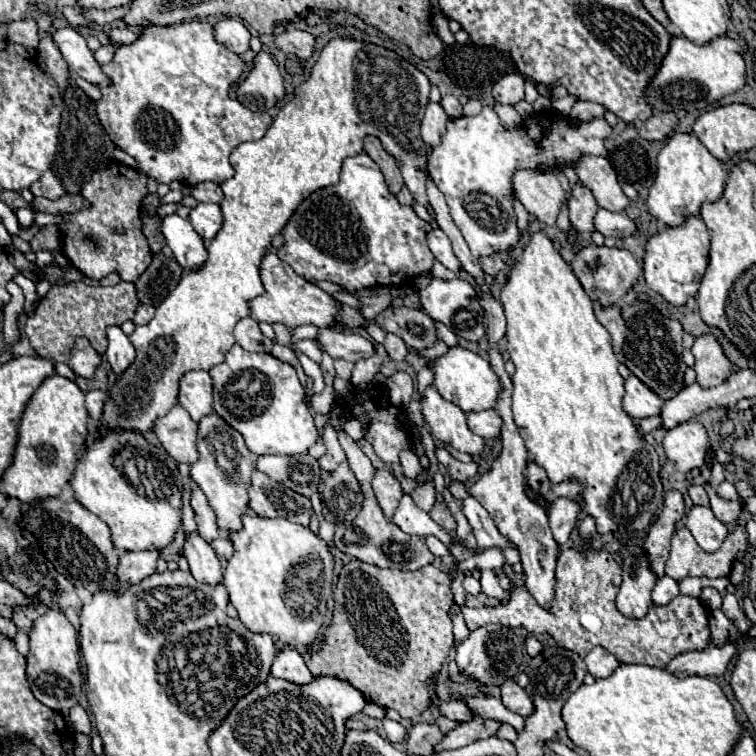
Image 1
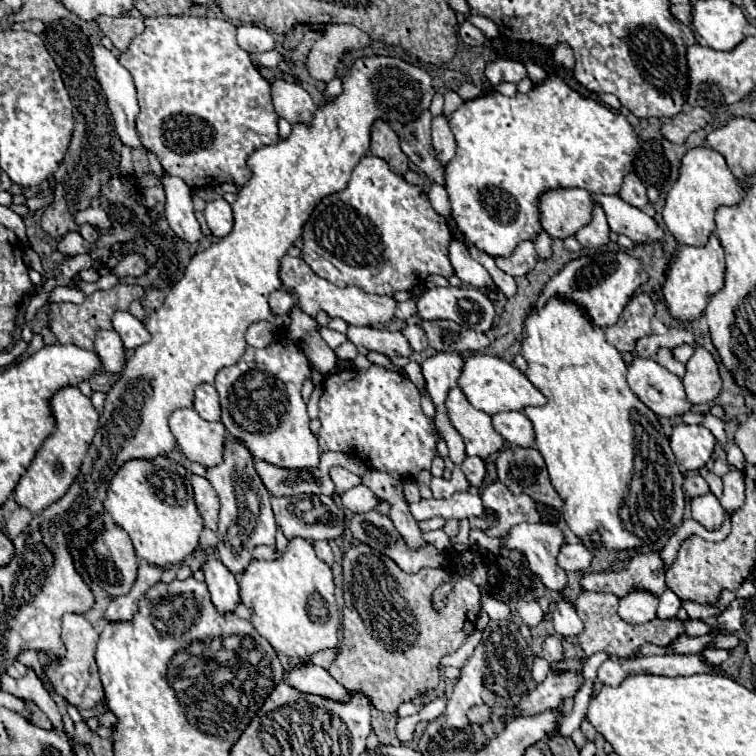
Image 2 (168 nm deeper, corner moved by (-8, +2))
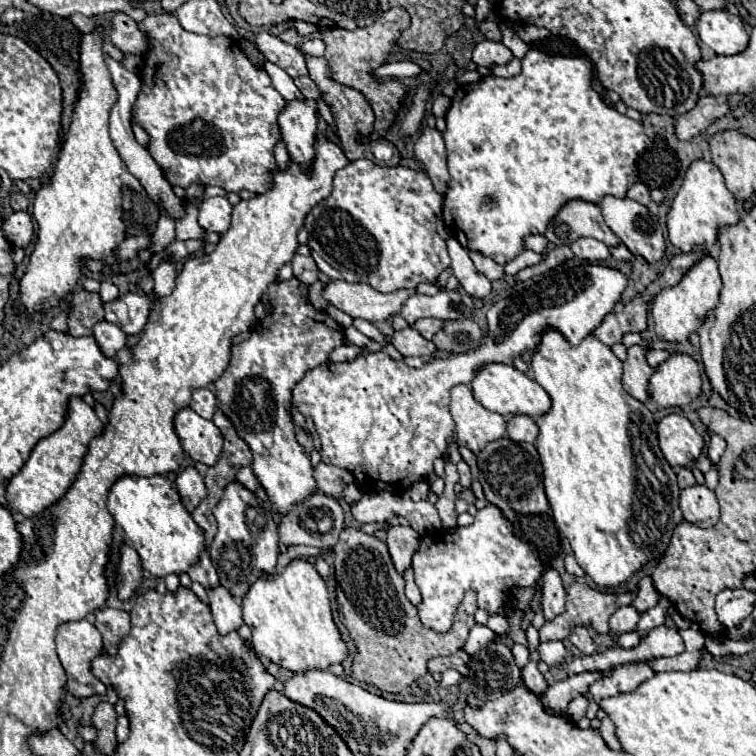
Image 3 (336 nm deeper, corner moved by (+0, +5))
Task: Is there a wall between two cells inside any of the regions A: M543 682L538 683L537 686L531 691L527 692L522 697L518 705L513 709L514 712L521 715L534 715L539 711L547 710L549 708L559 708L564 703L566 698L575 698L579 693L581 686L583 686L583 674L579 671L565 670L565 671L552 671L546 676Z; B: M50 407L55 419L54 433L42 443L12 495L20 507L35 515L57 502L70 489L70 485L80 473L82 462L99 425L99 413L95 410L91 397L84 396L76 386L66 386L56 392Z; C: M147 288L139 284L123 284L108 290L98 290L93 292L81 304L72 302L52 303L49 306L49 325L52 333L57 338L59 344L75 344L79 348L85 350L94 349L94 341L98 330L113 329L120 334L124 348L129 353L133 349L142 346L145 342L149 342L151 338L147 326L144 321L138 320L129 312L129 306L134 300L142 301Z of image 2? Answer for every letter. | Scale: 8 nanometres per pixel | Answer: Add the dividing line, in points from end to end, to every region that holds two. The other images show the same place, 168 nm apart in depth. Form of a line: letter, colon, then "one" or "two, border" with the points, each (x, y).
A: one
B: one
C: two, border (128, 311), (118, 309), (111, 316), (110, 320), (113, 328)

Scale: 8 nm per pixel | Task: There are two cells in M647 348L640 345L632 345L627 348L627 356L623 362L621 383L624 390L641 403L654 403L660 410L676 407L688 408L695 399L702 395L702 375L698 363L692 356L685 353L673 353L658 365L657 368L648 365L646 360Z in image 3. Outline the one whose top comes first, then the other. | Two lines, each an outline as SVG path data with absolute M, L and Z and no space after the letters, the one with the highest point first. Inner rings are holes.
M632 345L627 348L627 356L623 362L621 383L624 390L641 403L651 402L649 395L649 376L656 368L648 365L646 360L647 348L640 345Z
M673 353L658 365L656 371L649 376L649 395L651 403L660 410L672 409L676 407L688 408L695 399L700 399L702 395L702 375L698 363L692 356L685 353Z

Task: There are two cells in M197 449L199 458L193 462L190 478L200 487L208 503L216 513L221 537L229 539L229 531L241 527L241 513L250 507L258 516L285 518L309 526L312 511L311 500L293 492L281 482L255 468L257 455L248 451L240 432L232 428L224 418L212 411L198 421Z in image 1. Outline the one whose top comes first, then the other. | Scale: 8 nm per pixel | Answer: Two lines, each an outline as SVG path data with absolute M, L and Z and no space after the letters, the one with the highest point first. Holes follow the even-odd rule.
M212 411L198 421L197 449L199 458L193 462L190 478L200 487L208 503L216 513L221 537L229 539L229 531L241 527L241 513L249 508L248 488L257 455L248 451L240 432L232 428L224 418Z
M257 468L249 481L248 499L249 507L258 516L281 517L309 526L312 511L309 497L293 492Z

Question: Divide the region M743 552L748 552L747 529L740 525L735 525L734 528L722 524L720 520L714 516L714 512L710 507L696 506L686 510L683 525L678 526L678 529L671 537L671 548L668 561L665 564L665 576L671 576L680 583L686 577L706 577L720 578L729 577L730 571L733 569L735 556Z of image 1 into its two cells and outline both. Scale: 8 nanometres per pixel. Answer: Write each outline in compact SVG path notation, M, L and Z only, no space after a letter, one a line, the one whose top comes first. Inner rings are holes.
M696 505L686 510L683 525L694 536L698 550L709 553L719 550L731 530L714 516L710 507Z
M684 525L678 526L678 529L671 537L671 548L668 561L665 564L665 576L671 576L680 583L686 577L706 577L720 578L729 577L730 571L733 569L735 556L743 552L748 552L747 529L740 525L735 525L729 531L729 534L722 543L722 546L716 552L703 552L698 550L696 540L690 530Z

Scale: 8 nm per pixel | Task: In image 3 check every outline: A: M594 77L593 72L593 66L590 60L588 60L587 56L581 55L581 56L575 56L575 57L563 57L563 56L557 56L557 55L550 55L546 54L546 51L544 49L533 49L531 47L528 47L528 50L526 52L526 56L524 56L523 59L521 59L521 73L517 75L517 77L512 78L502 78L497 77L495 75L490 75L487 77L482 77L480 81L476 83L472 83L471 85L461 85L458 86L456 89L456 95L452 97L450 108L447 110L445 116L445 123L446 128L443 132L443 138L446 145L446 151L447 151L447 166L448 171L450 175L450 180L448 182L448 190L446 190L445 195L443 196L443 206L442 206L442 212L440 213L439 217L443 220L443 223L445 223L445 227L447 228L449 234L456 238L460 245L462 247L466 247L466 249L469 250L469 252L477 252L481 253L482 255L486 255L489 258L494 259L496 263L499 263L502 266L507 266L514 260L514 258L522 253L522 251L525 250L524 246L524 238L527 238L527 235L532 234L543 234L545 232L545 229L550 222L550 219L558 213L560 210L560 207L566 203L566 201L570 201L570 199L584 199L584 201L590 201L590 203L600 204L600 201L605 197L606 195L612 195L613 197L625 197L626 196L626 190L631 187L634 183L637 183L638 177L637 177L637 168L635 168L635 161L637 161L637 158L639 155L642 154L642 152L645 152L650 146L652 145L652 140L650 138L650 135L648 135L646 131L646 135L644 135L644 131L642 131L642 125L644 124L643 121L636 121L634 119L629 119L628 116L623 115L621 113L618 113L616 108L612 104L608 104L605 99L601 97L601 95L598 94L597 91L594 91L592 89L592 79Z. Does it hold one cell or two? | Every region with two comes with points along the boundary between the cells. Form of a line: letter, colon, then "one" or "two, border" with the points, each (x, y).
A: one

